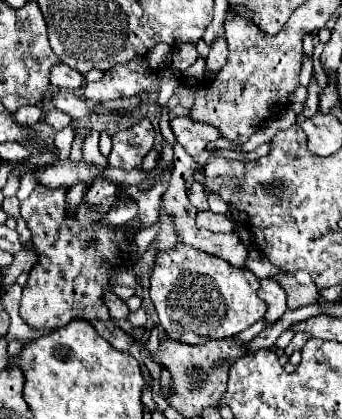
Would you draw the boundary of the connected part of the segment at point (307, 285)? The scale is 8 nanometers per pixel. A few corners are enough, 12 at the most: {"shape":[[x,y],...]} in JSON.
{"shape":[[307,271],[277,275],[287,293],[289,309],[313,305],[319,299]]}

